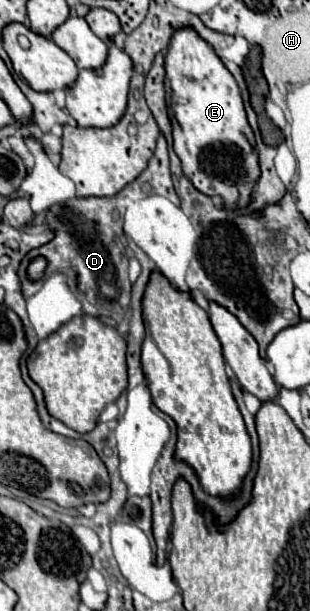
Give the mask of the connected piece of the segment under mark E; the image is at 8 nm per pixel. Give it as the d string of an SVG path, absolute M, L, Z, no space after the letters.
M189 27L177 29L171 37L165 71L171 89L171 113L179 125L179 129L173 129L173 149L181 159L185 177L203 195L219 195L227 207L247 207L261 169L259 157L249 143L253 135L237 81L213 47Z

